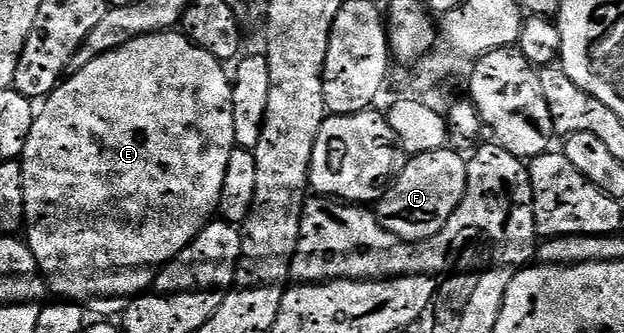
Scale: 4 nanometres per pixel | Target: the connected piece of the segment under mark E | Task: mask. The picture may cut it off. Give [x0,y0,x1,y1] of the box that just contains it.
[18,30,236,317]

